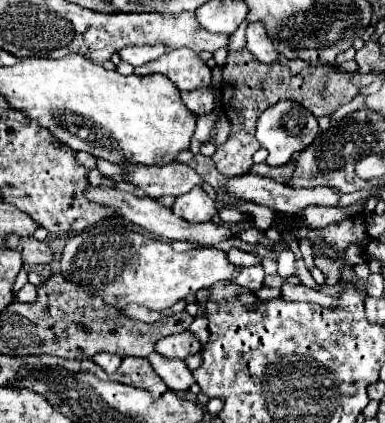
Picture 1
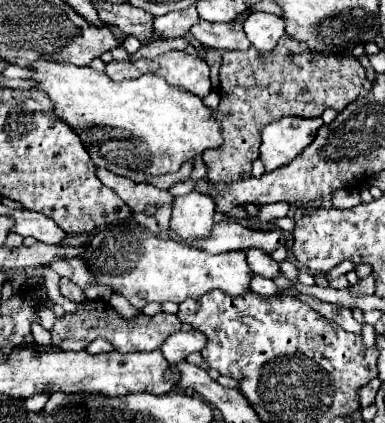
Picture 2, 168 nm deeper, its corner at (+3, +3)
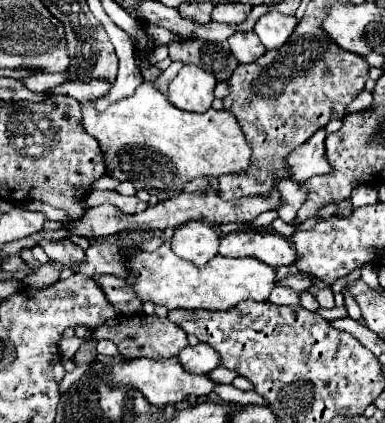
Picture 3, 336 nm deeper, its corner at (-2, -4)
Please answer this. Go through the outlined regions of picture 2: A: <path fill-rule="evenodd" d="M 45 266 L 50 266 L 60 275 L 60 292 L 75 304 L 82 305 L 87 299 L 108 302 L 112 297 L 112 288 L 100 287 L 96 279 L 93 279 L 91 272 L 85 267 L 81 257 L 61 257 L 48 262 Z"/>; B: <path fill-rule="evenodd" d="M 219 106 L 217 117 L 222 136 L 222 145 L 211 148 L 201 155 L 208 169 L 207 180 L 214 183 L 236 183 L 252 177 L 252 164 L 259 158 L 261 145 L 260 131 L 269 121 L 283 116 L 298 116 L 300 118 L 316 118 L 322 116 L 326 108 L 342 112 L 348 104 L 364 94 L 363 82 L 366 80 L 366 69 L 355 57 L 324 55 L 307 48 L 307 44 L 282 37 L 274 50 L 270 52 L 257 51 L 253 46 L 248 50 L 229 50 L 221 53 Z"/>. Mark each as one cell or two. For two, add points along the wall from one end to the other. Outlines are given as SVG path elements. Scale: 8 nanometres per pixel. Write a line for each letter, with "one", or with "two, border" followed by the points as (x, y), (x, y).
A: two, border (61, 277), (65, 276), (68, 278), (87, 298)
B: one

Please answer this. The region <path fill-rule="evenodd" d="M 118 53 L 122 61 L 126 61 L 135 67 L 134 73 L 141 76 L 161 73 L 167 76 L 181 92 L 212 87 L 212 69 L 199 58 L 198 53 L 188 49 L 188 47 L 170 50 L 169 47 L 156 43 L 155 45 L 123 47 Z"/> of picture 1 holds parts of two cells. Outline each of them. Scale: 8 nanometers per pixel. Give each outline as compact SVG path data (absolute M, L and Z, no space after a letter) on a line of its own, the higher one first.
M160 43L155 45L138 45L123 47L121 51L118 51L122 61L126 61L133 67L146 65L150 61L159 59L170 51L169 47L163 46Z
M188 47L170 50L159 59L137 66L134 70L141 76L161 73L181 92L212 87L212 69L199 58L198 53Z

